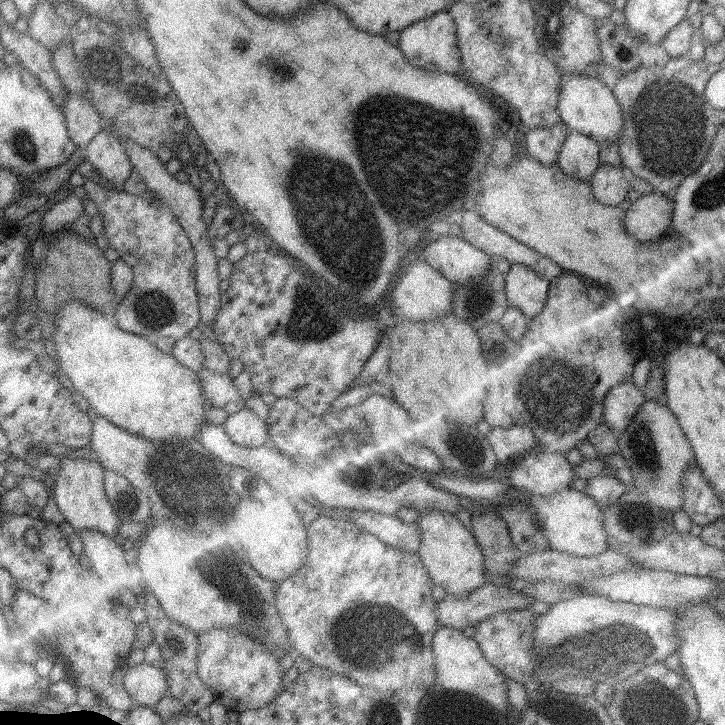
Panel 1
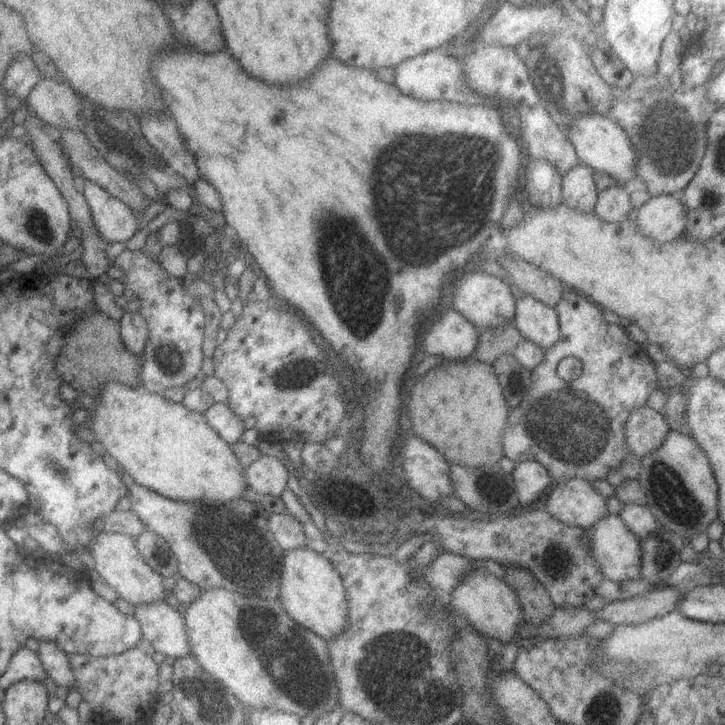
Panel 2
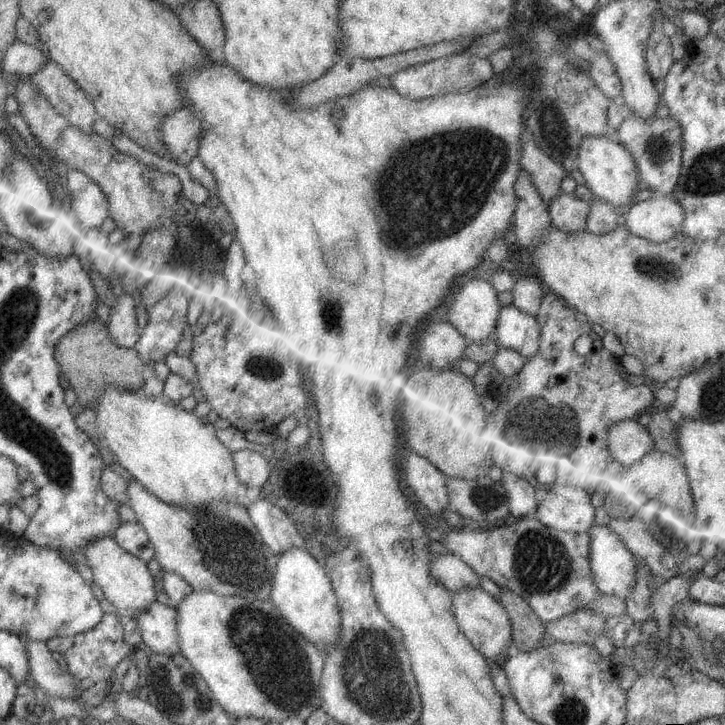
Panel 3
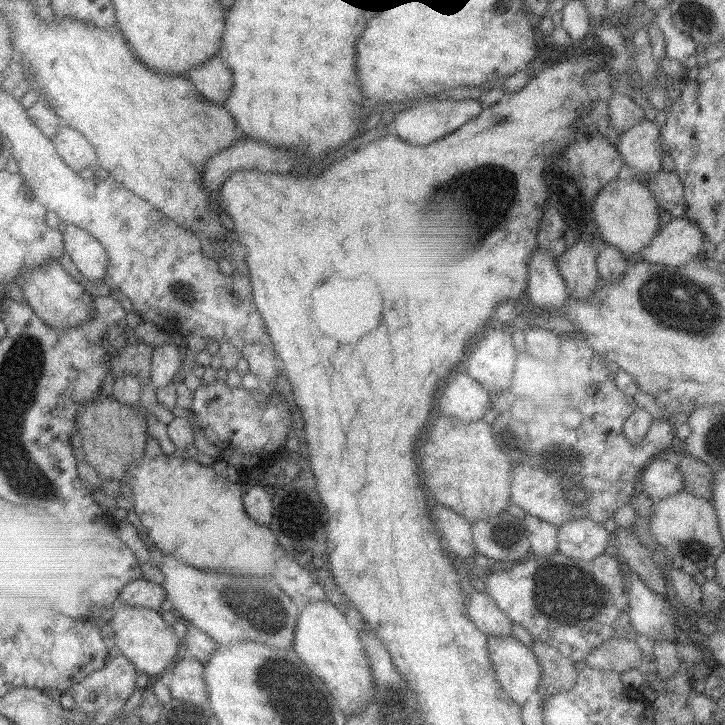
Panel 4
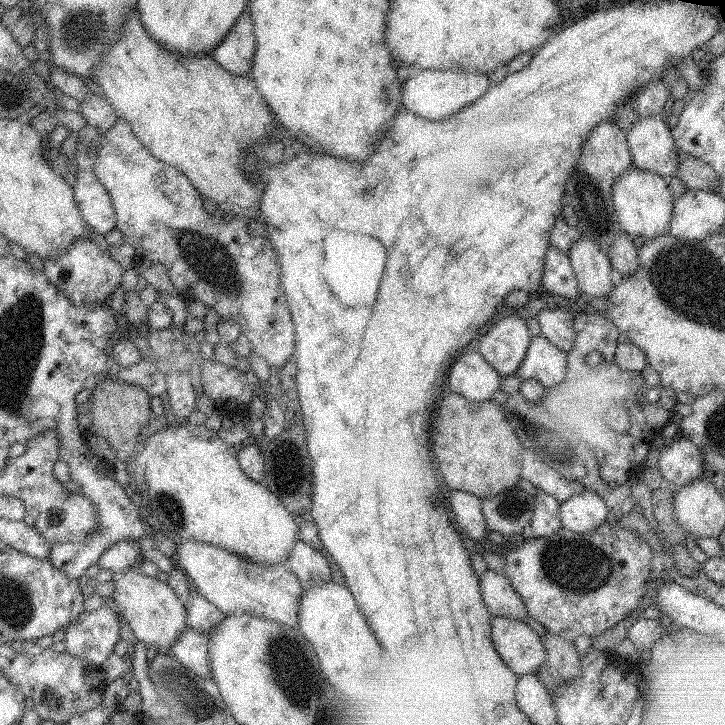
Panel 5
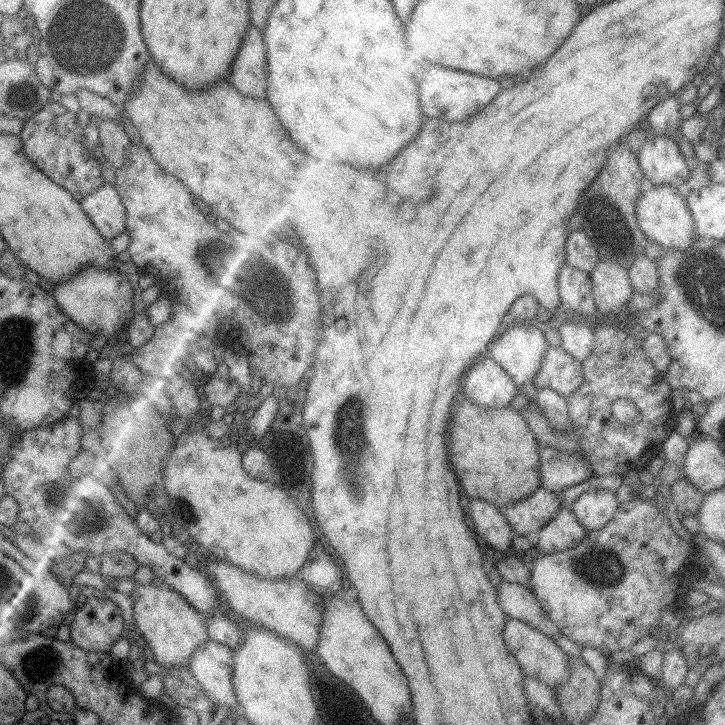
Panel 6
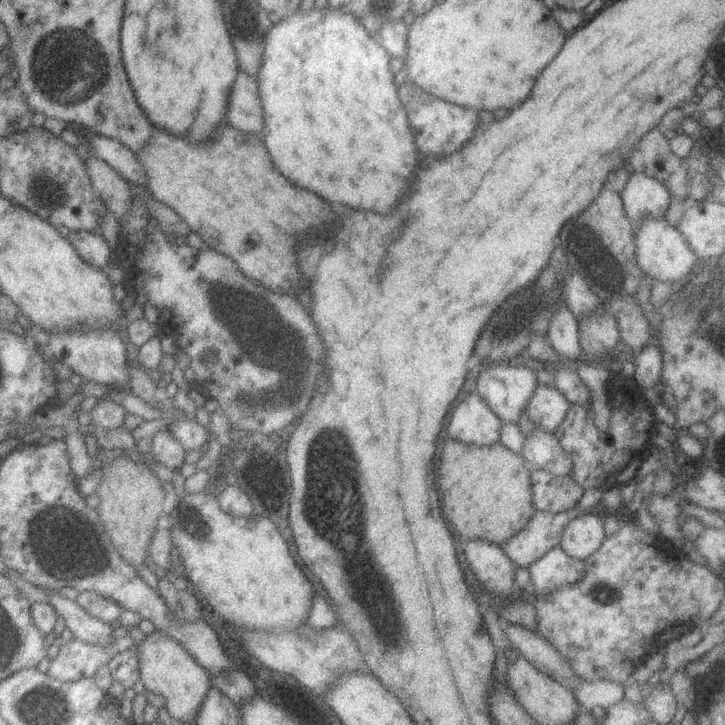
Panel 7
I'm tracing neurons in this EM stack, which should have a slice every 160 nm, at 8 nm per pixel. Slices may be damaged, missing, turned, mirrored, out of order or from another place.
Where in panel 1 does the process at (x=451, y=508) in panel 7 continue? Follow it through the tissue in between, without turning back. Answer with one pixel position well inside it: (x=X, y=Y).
(x=437, y=371)

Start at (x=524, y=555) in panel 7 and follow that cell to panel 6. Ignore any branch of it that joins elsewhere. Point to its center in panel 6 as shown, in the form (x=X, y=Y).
(x=526, y=518)

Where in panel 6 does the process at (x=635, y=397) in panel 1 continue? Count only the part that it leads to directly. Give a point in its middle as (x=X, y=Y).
(x=706, y=466)

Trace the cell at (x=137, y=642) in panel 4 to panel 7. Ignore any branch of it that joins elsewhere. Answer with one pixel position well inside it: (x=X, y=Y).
(x=165, y=667)

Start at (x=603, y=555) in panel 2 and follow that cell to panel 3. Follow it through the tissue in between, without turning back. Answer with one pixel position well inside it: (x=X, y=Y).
(x=612, y=567)

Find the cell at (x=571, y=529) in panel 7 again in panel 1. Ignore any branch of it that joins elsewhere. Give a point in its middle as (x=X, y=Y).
(x=543, y=475)

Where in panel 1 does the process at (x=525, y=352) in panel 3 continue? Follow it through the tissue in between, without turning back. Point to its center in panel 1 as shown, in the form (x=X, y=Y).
(x=526, y=292)

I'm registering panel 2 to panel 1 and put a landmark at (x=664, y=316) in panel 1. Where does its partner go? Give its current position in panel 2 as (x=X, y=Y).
(x=664, y=331)

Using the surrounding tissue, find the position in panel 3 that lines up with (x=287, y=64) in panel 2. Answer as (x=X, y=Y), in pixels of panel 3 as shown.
(x=275, y=51)

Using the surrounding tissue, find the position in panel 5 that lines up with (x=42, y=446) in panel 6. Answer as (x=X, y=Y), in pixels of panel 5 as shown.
(x=45, y=442)

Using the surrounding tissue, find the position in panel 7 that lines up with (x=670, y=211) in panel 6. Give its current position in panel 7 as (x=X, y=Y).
(x=644, y=231)

